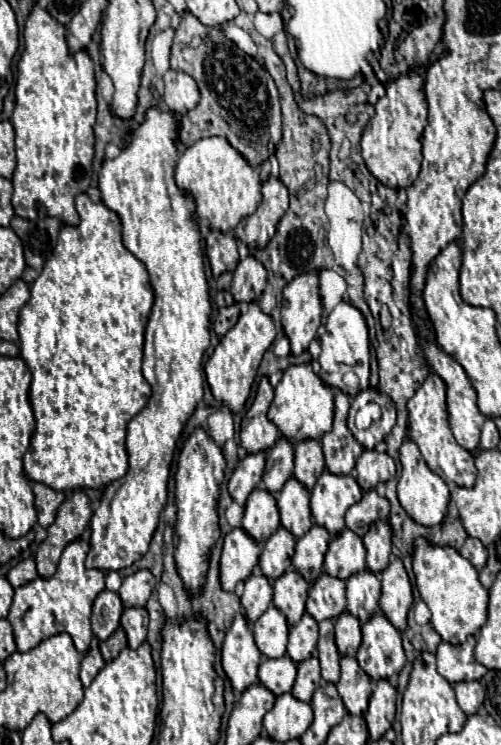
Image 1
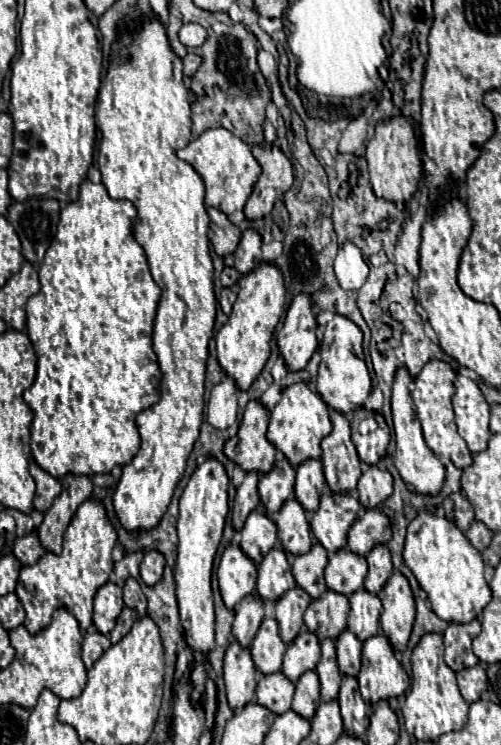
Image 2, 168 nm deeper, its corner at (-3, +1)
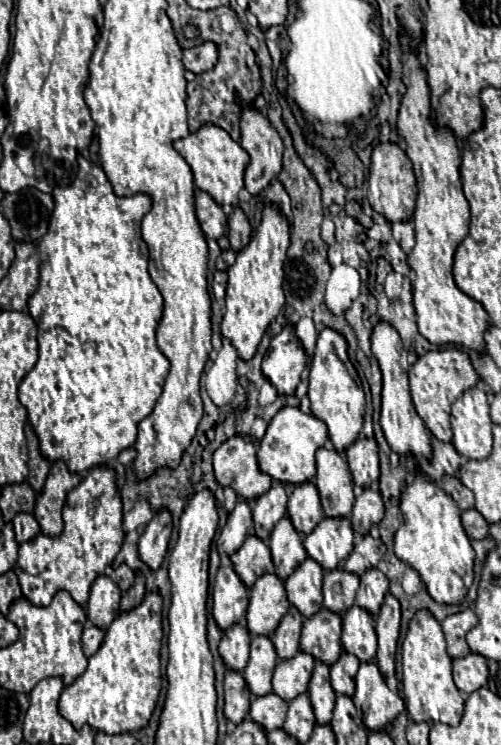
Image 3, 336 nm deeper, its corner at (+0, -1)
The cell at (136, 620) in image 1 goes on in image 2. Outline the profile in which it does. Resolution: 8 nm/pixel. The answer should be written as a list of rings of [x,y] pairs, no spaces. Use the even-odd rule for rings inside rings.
[[[127,579],[125,587],[123,587],[123,601],[125,601],[125,607],[133,607],[133,611],[139,613],[139,619],[147,615],[145,595],[141,591],[141,585],[135,579]]]

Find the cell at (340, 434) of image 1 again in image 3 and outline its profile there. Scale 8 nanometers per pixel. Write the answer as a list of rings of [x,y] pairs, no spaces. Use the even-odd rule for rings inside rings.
[[[332,447],[316,453],[316,489],[326,517],[348,517],[354,505],[354,485],[346,459]]]

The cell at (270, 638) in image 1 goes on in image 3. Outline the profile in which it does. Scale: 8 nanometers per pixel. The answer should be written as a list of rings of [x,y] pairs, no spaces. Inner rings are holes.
[[[252,637],[250,643],[250,659],[248,667],[244,669],[244,679],[252,695],[262,697],[272,691],[272,673],[276,667],[278,655],[274,651],[274,645],[268,637]]]

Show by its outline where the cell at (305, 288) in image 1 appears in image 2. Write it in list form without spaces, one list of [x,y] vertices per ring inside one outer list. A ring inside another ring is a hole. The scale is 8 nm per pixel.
[[[299,293],[287,309],[283,329],[277,333],[277,345],[289,371],[305,369],[317,347],[315,333],[317,319],[313,315],[313,301],[309,295]]]

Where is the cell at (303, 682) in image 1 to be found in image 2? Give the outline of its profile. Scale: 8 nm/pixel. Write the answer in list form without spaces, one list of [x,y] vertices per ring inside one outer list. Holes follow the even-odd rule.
[[[307,671],[299,677],[295,683],[295,697],[293,697],[293,711],[299,713],[305,719],[311,719],[315,715],[315,709],[321,701],[319,695],[319,679],[315,671]]]

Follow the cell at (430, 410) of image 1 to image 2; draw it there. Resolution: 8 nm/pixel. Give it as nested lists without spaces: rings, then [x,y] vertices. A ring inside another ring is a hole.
[[[429,361],[423,367],[423,371],[415,377],[411,397],[413,397],[413,403],[417,407],[417,417],[421,421],[423,437],[425,437],[427,447],[437,457],[441,457],[445,463],[453,463],[457,469],[465,469],[465,467],[469,467],[469,463],[473,463],[473,457],[471,457],[469,447],[465,445],[465,441],[457,433],[455,415],[453,415],[453,407],[451,407],[451,397],[455,393],[453,379],[455,379],[455,371],[451,369],[449,363]]]

